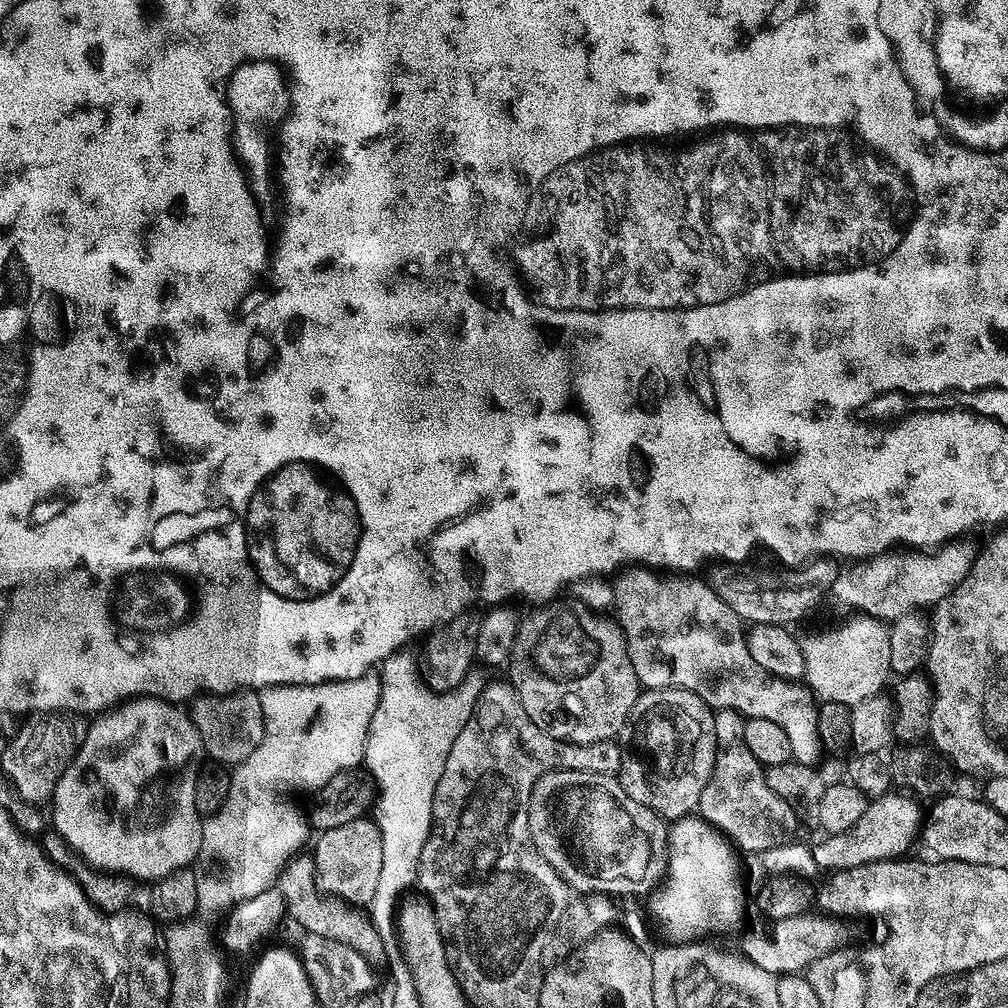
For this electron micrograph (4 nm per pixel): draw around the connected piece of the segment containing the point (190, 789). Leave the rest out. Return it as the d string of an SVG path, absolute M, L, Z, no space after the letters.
M137 696L116 705L115 708L107 709L89 723L88 733L82 742L82 746L76 751L76 757L68 764L62 778L58 778L58 786L50 801L50 809L52 808L52 816L50 812L51 827L58 834L62 834L64 841L82 858L86 858L86 862L93 868L98 868L101 872L115 872L124 876L131 876L140 882L143 882L143 880L155 882L174 870L195 865L196 856L202 846L202 830L204 829L201 814L194 806L194 786L198 775L196 763L199 762L200 756L202 760L205 751L204 743L194 726L191 715L185 709L183 712L180 708L183 707L167 700L159 700L153 696Z

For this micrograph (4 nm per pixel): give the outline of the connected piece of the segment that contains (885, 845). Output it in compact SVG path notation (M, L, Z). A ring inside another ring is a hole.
M893 790L888 793L886 793L884 796L880 796L877 798L877 800L868 800L868 805L866 806L866 810L861 814L861 816L858 818L858 822L856 823L855 827L851 829L851 831L844 833L842 836L828 836L827 838L824 838L824 841L821 842L820 845L817 846L816 849L812 852L812 860L814 863L817 864L820 868L828 868L827 871L829 873L834 872L843 872L846 868L857 868L858 866L862 866L863 864L872 864L876 860L894 860L900 857L903 857L905 855L904 852L907 850L908 847L912 844L912 839L917 839L918 833L921 831L922 828L922 820L920 824L920 808L916 804L917 801L913 799L911 795L905 794L903 791L900 790Z

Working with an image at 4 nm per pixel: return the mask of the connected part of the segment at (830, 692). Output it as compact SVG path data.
M863 614L853 615L840 626L801 637L805 683L824 702L838 702L849 708L879 695L891 677L889 627Z

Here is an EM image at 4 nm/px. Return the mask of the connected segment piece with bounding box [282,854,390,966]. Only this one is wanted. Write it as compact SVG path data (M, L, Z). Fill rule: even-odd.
M297 854L282 869L282 891L287 915L307 934L330 938L356 950L371 966L383 965L388 959L389 945L382 942L382 934L374 926L371 916L363 907L347 904L336 896L329 896L316 885L316 867L311 855Z

